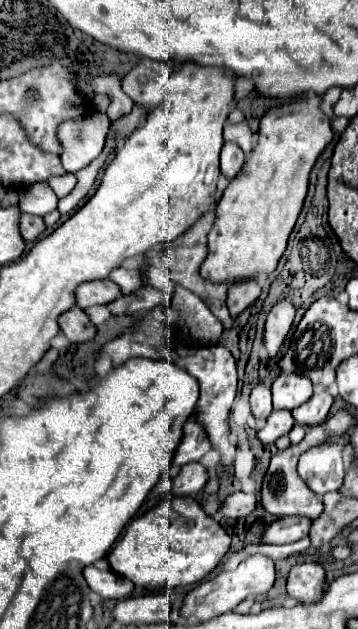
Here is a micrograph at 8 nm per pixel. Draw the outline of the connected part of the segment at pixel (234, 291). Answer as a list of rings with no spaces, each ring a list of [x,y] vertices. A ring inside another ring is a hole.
[[[246,278],[246,280],[232,282],[228,288],[228,300],[226,300],[230,316],[236,318],[244,308],[248,308],[260,296],[260,292],[262,292],[260,278]]]

